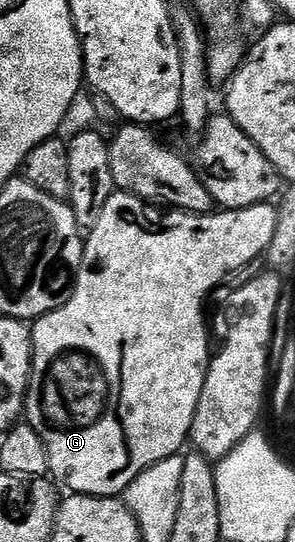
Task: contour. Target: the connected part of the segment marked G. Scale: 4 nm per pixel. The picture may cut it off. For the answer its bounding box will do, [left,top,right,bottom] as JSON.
[25,190,278,497]

